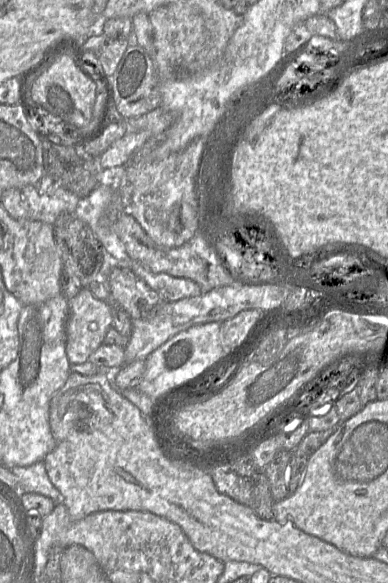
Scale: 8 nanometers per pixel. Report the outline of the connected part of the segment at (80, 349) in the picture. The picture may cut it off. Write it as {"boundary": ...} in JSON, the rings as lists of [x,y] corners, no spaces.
{"boundary":[[[88,288],[69,300],[69,315],[66,323],[66,355],[71,364],[81,364],[104,343],[104,338],[112,327],[112,314],[108,302],[96,298]]]}

